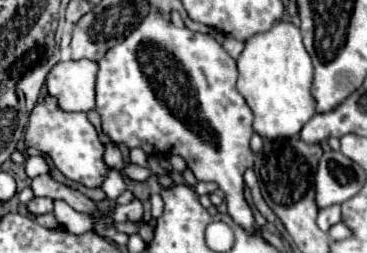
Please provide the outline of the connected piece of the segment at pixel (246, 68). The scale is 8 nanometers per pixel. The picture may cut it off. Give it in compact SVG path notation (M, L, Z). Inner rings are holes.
M278 21L272 29L256 33L244 41L244 51L238 61L236 89L246 99L254 113L254 131L264 139L294 137L300 133L304 123L314 117L312 87L312 61L302 45L300 29L292 23Z

